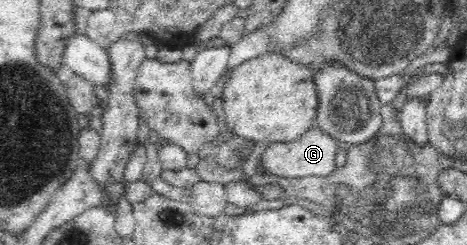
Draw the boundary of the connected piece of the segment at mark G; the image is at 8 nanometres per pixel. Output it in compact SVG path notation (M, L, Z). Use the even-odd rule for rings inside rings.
M310 128L302 136L283 143L267 143L261 155L260 171L271 177L302 178L305 176L328 176L335 168L338 141L318 128Z

